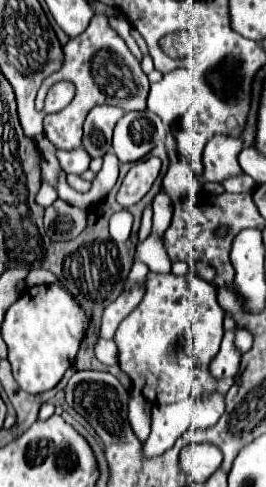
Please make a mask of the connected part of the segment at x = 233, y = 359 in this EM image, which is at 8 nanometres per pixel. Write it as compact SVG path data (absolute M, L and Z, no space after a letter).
M225 332L223 342L221 342L221 350L213 358L213 364L209 364L209 368L211 368L213 376L217 376L217 380L227 378L227 376L237 376L241 352L235 350L233 336L235 336L233 332Z

